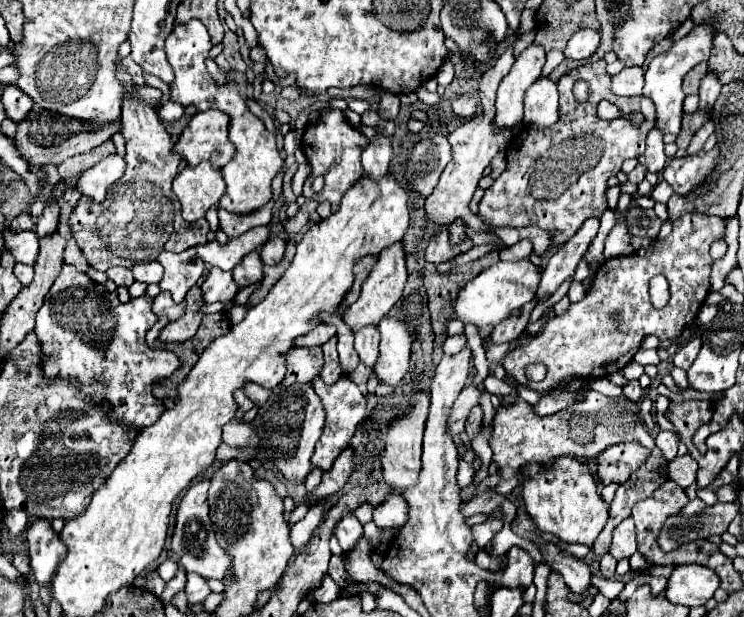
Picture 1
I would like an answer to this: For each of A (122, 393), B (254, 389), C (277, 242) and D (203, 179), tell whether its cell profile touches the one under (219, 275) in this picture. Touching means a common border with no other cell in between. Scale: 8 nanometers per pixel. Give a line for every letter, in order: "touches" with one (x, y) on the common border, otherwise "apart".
A: apart
B: apart
C: apart
D: apart

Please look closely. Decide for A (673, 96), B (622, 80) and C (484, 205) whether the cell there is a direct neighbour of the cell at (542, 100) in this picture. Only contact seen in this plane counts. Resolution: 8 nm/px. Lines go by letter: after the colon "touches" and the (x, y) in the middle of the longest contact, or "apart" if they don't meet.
A: apart
B: apart
C: touches (558, 114)

